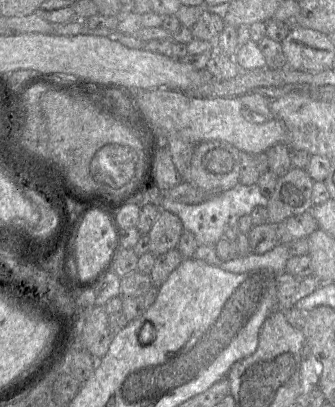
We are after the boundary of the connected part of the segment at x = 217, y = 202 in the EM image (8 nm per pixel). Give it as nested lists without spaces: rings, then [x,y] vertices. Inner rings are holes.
[[[239,182],[233,188],[197,204],[179,203],[163,196],[160,210],[177,215],[182,222],[183,229],[195,236],[198,245],[215,245],[223,237],[227,226],[237,226],[237,221],[241,216],[250,215],[257,205],[266,207],[267,202],[268,198],[261,194],[257,184],[243,185]]]

